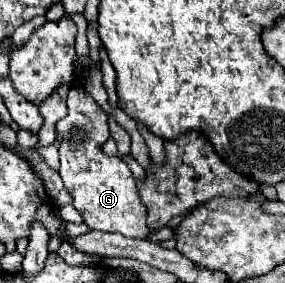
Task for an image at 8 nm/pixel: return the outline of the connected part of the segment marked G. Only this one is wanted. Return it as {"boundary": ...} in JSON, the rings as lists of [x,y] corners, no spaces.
{"boundary":[[[72,87],[68,93],[68,115],[56,123],[56,131],[62,133],[62,141],[58,143],[58,173],[66,191],[72,195],[74,209],[80,211],[84,223],[96,231],[146,239],[150,231],[144,219],[144,207],[140,207],[140,197],[136,195],[132,171],[124,161],[120,161],[120,157],[108,157],[100,148],[108,139],[104,109],[84,89]]]}

